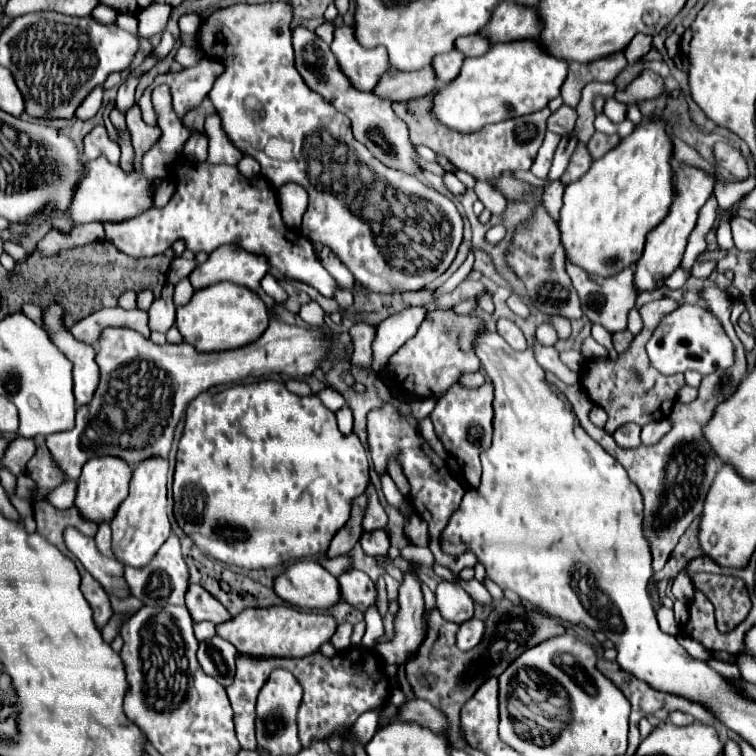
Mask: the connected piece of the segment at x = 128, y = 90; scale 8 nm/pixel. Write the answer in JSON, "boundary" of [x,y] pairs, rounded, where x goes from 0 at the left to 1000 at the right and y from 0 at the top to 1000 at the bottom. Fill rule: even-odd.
{"boundary":[[[172,97],[172,99],[167,102],[167,107],[159,112],[159,118],[156,118],[156,134],[153,134],[153,142],[156,142],[156,144],[167,147],[169,142],[175,142],[175,136],[177,136],[177,120],[180,120],[183,107],[185,107],[185,102]]]}

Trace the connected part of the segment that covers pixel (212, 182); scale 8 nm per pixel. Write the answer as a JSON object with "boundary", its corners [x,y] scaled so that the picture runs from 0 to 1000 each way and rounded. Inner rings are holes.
{"boundary":[[[238,208],[230,216],[230,221],[225,224],[225,237],[233,242],[233,250],[230,250],[230,258],[225,261],[225,266],[217,276],[201,275],[172,291],[138,295],[139,316],[151,323],[159,332],[175,340],[212,337],[217,329],[225,329],[230,319],[243,319],[246,329],[251,329],[254,335],[262,335],[262,332],[280,335],[283,329],[288,329],[294,324],[312,324],[312,327],[320,327],[320,329],[325,329],[336,337],[349,337],[354,343],[354,351],[357,351],[360,358],[365,358],[376,366],[399,372],[399,374],[407,374],[410,380],[415,380],[429,393],[439,393],[439,388],[444,382],[444,372],[426,353],[423,343],[418,340],[415,324],[405,313],[394,311],[392,306],[386,306],[386,311],[381,308],[381,303],[378,303],[378,298],[370,287],[365,250],[349,234],[341,231],[341,234],[325,237],[307,218],[251,216],[243,208]]]}

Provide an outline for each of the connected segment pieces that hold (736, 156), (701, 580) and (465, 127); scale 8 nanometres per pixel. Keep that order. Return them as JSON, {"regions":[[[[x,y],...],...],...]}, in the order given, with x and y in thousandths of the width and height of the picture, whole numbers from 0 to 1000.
{"regions":[[[[955,187],[947,189],[947,192],[944,192],[944,208],[947,208],[947,213],[950,213],[958,224],[963,224],[971,234],[976,234],[976,237],[987,237],[987,234],[989,234],[989,218],[987,218],[984,208],[979,205],[976,197],[966,194],[963,189],[955,189]]],[[[921,758],[915,761],[918,774],[942,795],[947,806],[947,824],[952,835],[966,835],[992,808],[992,790],[981,766]]],[[[701,52],[653,57],[643,73],[614,78],[606,102],[574,118],[571,152],[577,160],[606,176],[630,176],[643,165],[720,144],[741,126],[749,91],[751,81],[733,78]]]]}

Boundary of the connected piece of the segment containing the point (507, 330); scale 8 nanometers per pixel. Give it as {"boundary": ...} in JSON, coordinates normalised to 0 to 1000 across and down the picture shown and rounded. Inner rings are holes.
{"boundary":[[[659,422],[659,440],[669,448],[669,454],[683,462],[683,464],[693,464],[698,462],[698,454],[696,454],[696,446],[693,440],[688,438],[688,433],[683,427],[677,427],[675,422]]]}

